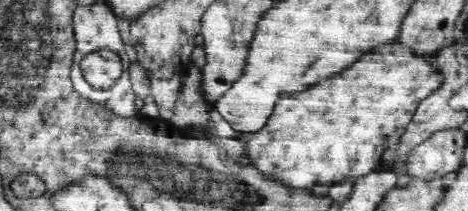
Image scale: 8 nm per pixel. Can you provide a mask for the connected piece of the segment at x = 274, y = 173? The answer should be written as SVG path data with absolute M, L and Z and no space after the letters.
M394 43L379 45L375 53L368 53L348 69L330 79L314 83L306 91L280 93L266 125L254 133L240 133L238 141L248 151L249 166L268 179L282 183L286 188L308 190L314 185L343 183L378 168L382 151L399 143L418 104L442 83L442 76L430 68L424 58L412 54L412 49Z

